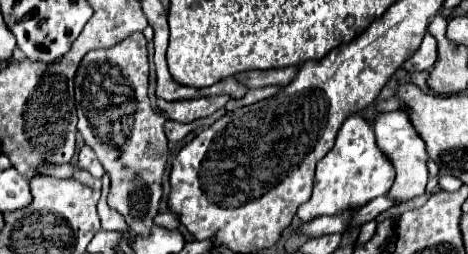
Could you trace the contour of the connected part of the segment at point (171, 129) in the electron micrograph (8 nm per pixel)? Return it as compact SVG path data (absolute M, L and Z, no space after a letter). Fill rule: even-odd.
M220 109L213 115L193 121L189 124L181 124L175 121L168 120L164 125L164 132L169 142L181 141L187 134L195 131L200 126L211 126L216 120L226 113L226 109Z

